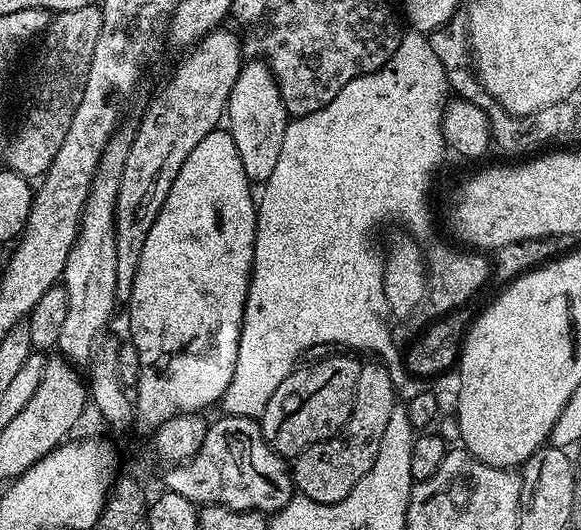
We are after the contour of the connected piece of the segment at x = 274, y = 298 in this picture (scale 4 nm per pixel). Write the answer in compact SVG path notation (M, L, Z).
M407 32L402 35L402 42L396 54L377 72L354 78L325 108L300 118L292 117L285 128L285 140L281 140L281 156L277 156L277 164L273 168L273 176L262 183L263 195L257 198L255 216L255 259L251 265L251 285L247 287L247 303L243 309L243 327L239 333L239 355L233 368L233 380L229 380L229 388L225 388L221 399L222 413L236 418L258 419L265 412L265 404L269 404L269 396L277 392L281 380L285 380L296 369L300 361L299 354L311 350L314 346L327 346L332 342L335 348L368 350L371 356L383 359L387 355L387 341L393 337L393 331L387 327L389 311L383 287L382 253L375 251L371 241L375 238L375 229L382 222L408 222L409 225L423 226L427 222L427 193L431 190L431 177L435 169L443 162L443 108L449 101L447 84L447 67L444 59L431 47L430 37L419 32Z

